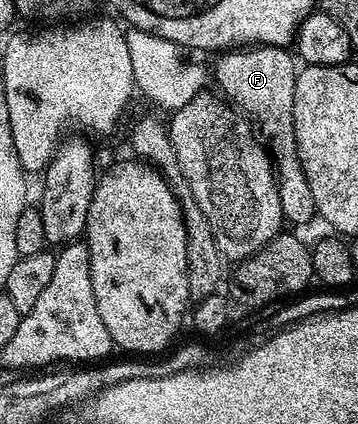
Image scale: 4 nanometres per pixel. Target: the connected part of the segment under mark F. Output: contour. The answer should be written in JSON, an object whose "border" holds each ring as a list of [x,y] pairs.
{"border":[[[273,44],[240,46],[235,50],[225,51],[221,55],[224,57],[216,64],[219,95],[229,105],[237,109],[240,107],[260,127],[261,137],[272,136],[270,155],[276,170],[278,194],[282,198],[282,214],[289,225],[308,224],[318,216],[310,182],[306,182],[300,156],[296,153],[296,131],[292,125],[292,111],[298,64],[294,56],[292,61],[291,55],[293,56],[293,53],[288,48],[276,48]]]}

